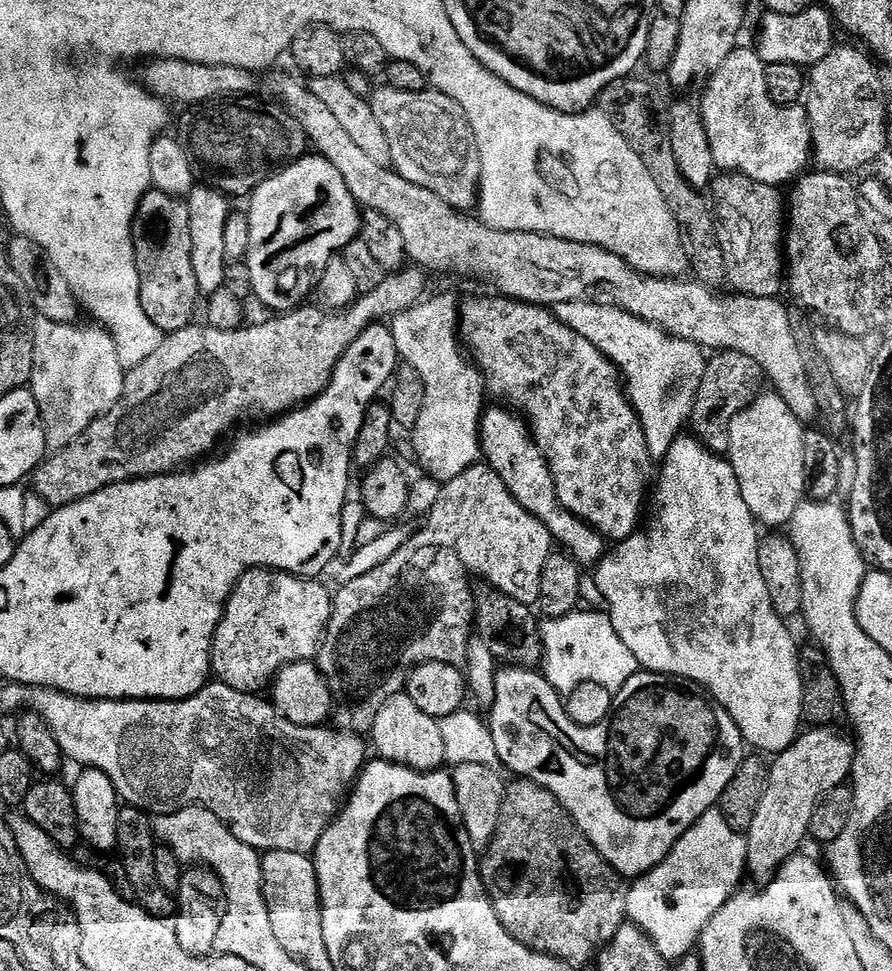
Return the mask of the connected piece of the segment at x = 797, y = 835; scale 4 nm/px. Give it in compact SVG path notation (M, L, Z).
M828 726L807 729L769 765L762 802L758 802L754 822L746 830L747 871L759 882L771 880L789 857L801 851L800 843L809 839L810 818L820 797L829 788L839 788L849 779L855 760L855 745L849 737L846 739L834 731Z

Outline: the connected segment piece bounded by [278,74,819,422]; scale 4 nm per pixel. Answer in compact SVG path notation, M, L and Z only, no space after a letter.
M288 74L278 84L285 111L299 122L313 149L338 169L359 205L376 209L394 222L405 239L407 254L413 263L460 269L472 276L481 276L492 280L496 287L493 289L503 295L528 304L555 306L571 300L603 302L637 320L658 325L670 336L694 342L701 349L741 352L758 362L767 383L769 380L773 384L769 385L800 421L817 419L819 408L814 390L806 378L797 339L791 330L793 313L782 299L741 294L723 296L723 291L699 282L687 284L684 278L645 276L618 254L596 244L570 242L541 232L494 230L475 215L450 207L433 191L407 182L395 169L382 166L379 159L363 152L325 103L310 91L305 79L295 77Z

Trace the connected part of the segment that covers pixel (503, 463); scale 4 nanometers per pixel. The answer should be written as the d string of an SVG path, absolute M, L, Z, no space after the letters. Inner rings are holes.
M504 406L499 407L492 409L489 407L479 422L480 447L487 463L500 475L502 482L506 482L510 494L514 494L516 501L527 512L533 512L542 523L548 525L553 541L561 549L567 550L573 560L584 566L599 564L606 551L604 537L586 521L575 516L573 512L567 512L560 505L548 459L533 440L527 423L515 411Z

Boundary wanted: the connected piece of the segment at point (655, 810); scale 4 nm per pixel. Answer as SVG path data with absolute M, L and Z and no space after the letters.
M504 666L497 671L496 685L494 686L494 702L490 707L492 720L490 727L497 746L498 758L501 759L505 769L516 772L517 777L532 780L540 784L572 816L572 820L582 830L582 834L595 846L600 857L612 867L618 875L625 878L644 876L654 866L663 862L666 854L670 852L682 834L702 818L702 814L713 811L719 805L720 796L730 786L734 774L738 770L740 761L746 752L744 737L741 736L734 718L730 718L719 702L713 700L707 692L691 680L683 680L681 676L667 676L661 672L641 670L625 682L619 692L612 697L612 709L600 723L594 725L578 725L568 717L565 701L561 693L550 686L550 682L539 671L528 666Z

